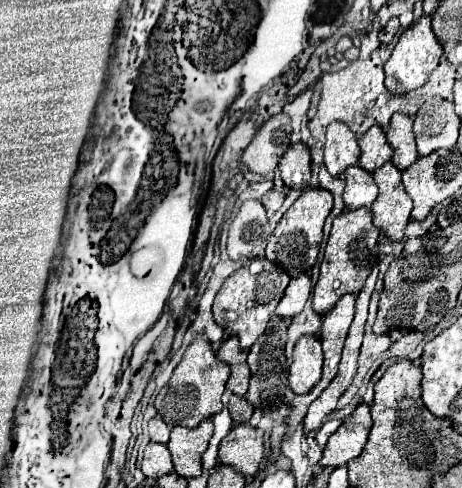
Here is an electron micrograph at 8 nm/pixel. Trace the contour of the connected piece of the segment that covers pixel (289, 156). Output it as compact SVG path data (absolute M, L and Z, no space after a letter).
M292 144L278 164L282 182L288 188L304 190L310 182L310 150L306 144Z

